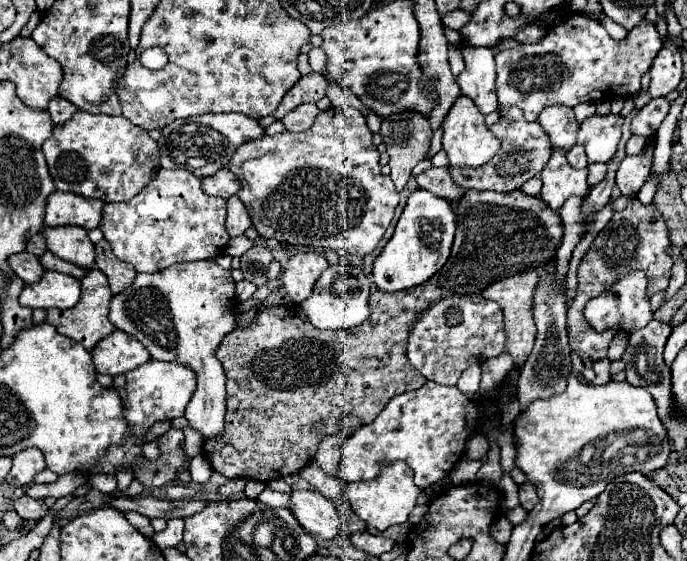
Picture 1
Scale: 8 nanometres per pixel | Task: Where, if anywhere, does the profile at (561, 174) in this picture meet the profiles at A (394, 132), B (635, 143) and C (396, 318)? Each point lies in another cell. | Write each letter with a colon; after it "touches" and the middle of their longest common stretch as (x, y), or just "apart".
A: apart
B: apart
C: touches (546, 204)

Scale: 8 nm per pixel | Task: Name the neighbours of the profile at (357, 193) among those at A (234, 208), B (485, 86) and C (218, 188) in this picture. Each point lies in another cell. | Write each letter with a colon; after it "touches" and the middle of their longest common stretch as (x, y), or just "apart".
A: touches (245, 208)
B: apart
C: touches (236, 177)

